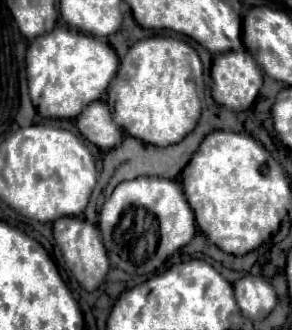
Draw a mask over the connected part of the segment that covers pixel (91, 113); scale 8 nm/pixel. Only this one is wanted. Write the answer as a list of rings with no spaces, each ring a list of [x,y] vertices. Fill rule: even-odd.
[[[92,102],[76,120],[80,134],[102,150],[110,150],[122,142],[124,132],[114,124],[112,114],[104,102]]]

